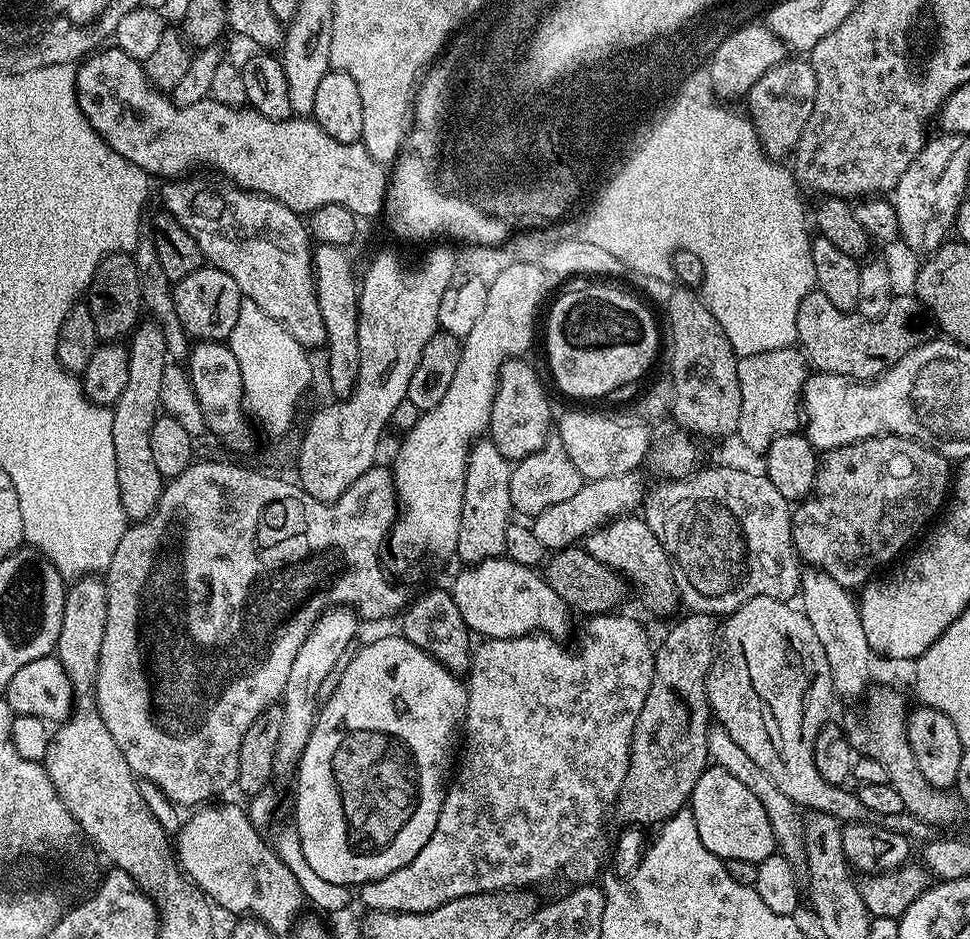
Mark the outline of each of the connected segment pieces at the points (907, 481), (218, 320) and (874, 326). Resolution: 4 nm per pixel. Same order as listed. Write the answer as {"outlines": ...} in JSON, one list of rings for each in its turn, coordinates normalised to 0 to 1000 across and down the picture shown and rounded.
{"outlines":[[[[902,464],[886,469],[879,473],[869,473],[863,477],[855,477],[844,487],[841,495],[841,512],[837,519],[837,526],[832,532],[824,534],[823,543],[818,544],[814,555],[814,570],[816,573],[818,585],[826,597],[839,605],[844,605],[846,609],[856,611],[860,620],[864,620],[875,628],[886,627],[895,621],[896,617],[904,612],[903,605],[910,601],[915,601],[948,565],[952,568],[958,561],[957,553],[970,544],[975,529],[979,524],[979,492],[974,486],[968,486],[962,477],[957,477],[948,473],[945,469],[935,469],[932,464]]],[[[207,283],[204,288],[192,292],[192,296],[180,299],[177,316],[179,330],[184,330],[184,343],[188,343],[191,354],[203,363],[234,363],[235,357],[241,351],[241,343],[245,343],[249,318],[245,300],[241,300],[237,292],[224,285]]],[[[838,309],[827,317],[823,326],[821,361],[832,387],[841,396],[873,400],[875,405],[899,405],[944,370],[944,335],[947,332],[951,332],[951,328],[943,314],[925,314],[909,339],[894,341],[881,332],[864,330],[864,326],[859,326],[852,313]]]]}

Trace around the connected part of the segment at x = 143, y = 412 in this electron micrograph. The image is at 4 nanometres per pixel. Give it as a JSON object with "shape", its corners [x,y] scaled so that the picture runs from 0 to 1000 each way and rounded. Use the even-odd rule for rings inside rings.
{"shape":[[[160,343],[145,344],[143,348],[141,348],[139,353],[135,355],[134,363],[135,362],[136,366],[133,365],[131,367],[132,384],[134,386],[134,404],[130,406],[130,415],[126,415],[126,420],[120,425],[119,430],[114,431],[114,436],[115,448],[118,449],[118,492],[120,493],[120,499],[122,501],[122,522],[124,523],[126,543],[128,544],[129,551],[131,551],[133,555],[143,556],[145,554],[153,553],[153,551],[157,548],[158,543],[163,539],[165,527],[169,524],[169,517],[171,514],[171,511],[165,507],[163,497],[159,496],[158,480],[155,479],[155,462],[156,455],[159,454],[163,444],[163,440],[166,438],[164,421],[167,414],[167,400],[169,392],[175,387],[175,380],[173,378],[173,374],[171,373],[171,360],[167,356],[164,345]]]}

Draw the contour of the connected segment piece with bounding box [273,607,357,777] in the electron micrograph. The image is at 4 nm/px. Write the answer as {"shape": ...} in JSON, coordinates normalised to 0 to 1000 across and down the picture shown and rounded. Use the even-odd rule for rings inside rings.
{"shape":[[[354,646],[334,652],[329,662],[320,671],[315,684],[311,684],[307,691],[307,696],[299,709],[299,719],[295,722],[291,742],[291,782],[287,785],[281,814],[281,823],[286,827],[300,827],[308,815],[309,805],[315,799],[315,790],[320,790],[322,774],[326,771],[328,751],[331,749],[328,735],[336,722],[336,717],[344,710],[344,705],[354,694],[360,693],[359,685],[367,673],[366,659],[368,660],[368,657]]]}

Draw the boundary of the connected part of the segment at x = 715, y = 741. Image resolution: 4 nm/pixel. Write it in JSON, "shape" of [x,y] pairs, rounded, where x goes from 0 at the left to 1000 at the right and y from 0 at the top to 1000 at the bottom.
{"shape":[[[735,770],[730,776],[730,808],[737,817],[757,824],[757,829],[761,829],[761,833],[765,833],[765,837],[769,837],[769,841],[773,841],[773,846],[777,846],[777,850],[786,854],[786,863],[790,863],[790,871],[794,871],[803,911],[809,912],[819,922],[828,921],[831,878],[828,872],[825,874],[826,866],[823,864],[823,858],[818,852],[810,850],[810,846],[806,846],[802,837],[798,837],[794,824],[790,824],[786,816],[780,816],[777,807],[772,807],[769,799],[765,799],[765,794],[761,794],[761,790],[757,790],[757,786],[753,786],[746,774],[739,770]]]}

